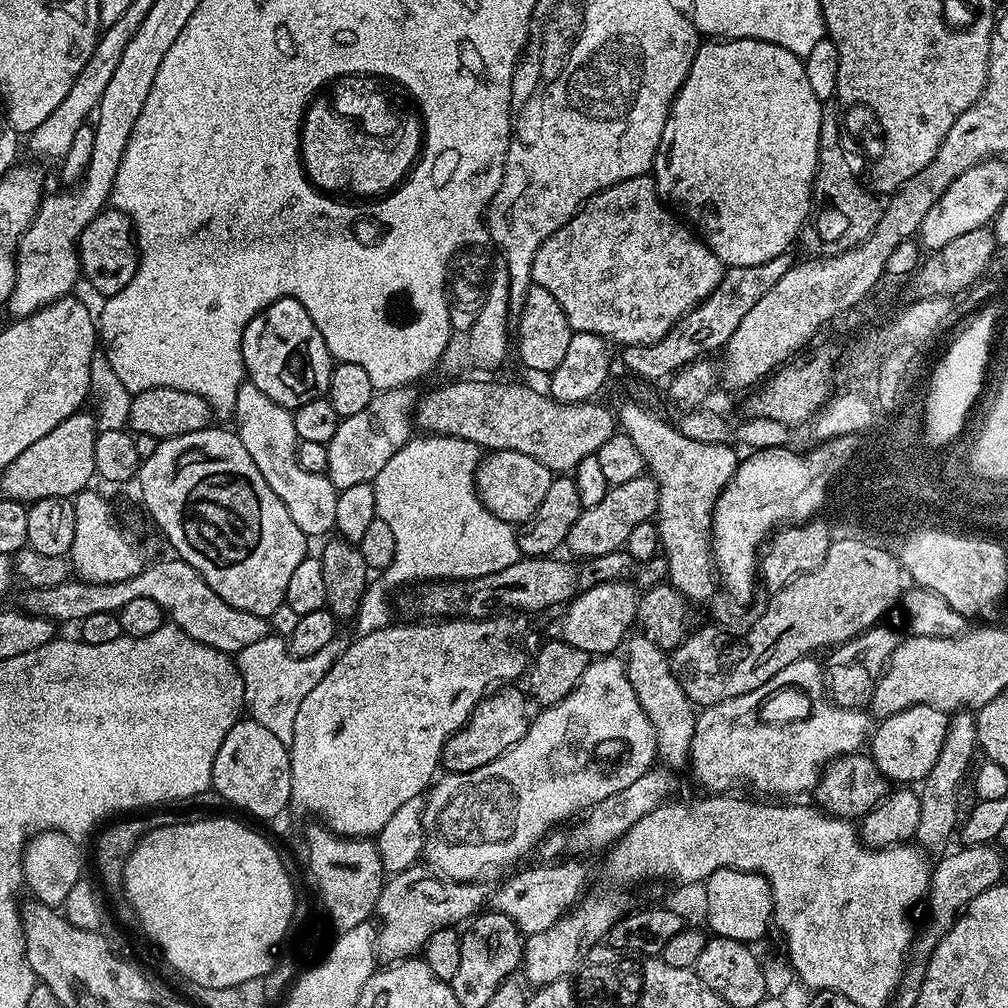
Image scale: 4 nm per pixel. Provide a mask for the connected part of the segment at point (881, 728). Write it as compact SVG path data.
M914 704L901 712L883 717L870 736L870 755L880 773L889 781L897 780L895 783L900 786L912 786L923 781L924 776L930 774L934 762L938 762L948 721L949 717L932 704Z

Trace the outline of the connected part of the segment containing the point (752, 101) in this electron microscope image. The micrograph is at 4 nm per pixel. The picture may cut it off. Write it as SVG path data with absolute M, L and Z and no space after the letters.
M721 39L719 42L701 43L700 49L694 54L690 74L686 74L686 82L682 82L682 86L676 91L676 97L672 99L672 108L668 111L666 126L658 142L656 161L652 164L656 190L661 200L671 205L695 229L708 249L728 268L758 266L758 262L770 262L770 258L785 255L789 251L788 247L795 242L800 227L804 223L807 225L810 220L812 183L819 160L819 126L822 124L822 112L823 103L814 94L810 81L806 78L803 59L790 54L790 50L761 40Z

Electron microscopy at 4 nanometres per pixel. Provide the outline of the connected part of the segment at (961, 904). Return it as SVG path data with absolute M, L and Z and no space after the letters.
M995 843L964 844L953 852L945 851L940 861L935 861L932 870L932 881L928 884L926 905L928 904L929 924L919 929L914 940L915 955L927 958L938 946L938 942L952 928L952 923L975 896L990 890L990 886L1001 883L1004 872L1004 860L1000 857L1001 849Z

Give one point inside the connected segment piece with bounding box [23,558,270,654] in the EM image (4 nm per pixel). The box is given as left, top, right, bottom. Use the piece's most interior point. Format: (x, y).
(189, 602)

